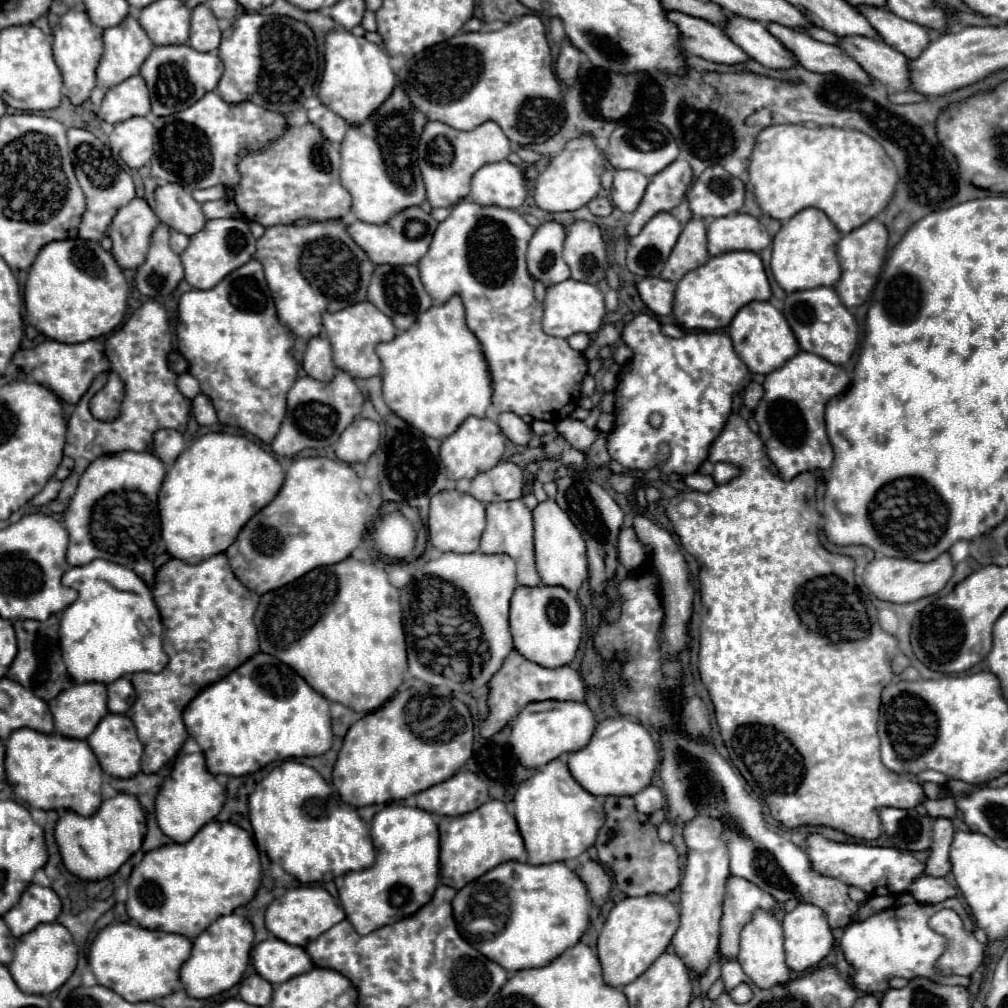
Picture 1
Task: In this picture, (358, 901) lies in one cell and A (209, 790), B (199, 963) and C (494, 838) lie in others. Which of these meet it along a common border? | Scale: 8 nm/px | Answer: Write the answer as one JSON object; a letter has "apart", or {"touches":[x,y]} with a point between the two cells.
{"A":"apart","B":"apart","C":{"touches":[439,850]}}

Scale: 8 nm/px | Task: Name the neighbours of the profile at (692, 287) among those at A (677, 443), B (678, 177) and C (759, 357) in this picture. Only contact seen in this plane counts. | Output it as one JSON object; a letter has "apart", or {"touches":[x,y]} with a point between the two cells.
{"A":{"touches":[707,330]},"B":"apart","C":{"touches":[742,307]}}

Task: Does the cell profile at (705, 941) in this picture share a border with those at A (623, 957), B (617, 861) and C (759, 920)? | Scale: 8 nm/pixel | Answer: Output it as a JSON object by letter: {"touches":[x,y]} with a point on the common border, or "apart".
{"A":{"touches":[678,925]},"B":{"touches":[682,873]},"C":"apart"}

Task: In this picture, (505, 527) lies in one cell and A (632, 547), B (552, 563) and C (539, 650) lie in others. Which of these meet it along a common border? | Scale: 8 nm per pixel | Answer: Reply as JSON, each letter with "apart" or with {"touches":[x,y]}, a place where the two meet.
{"A":"apart","B":{"touches":[533,549]},"C":{"touches":[529,586]}}

